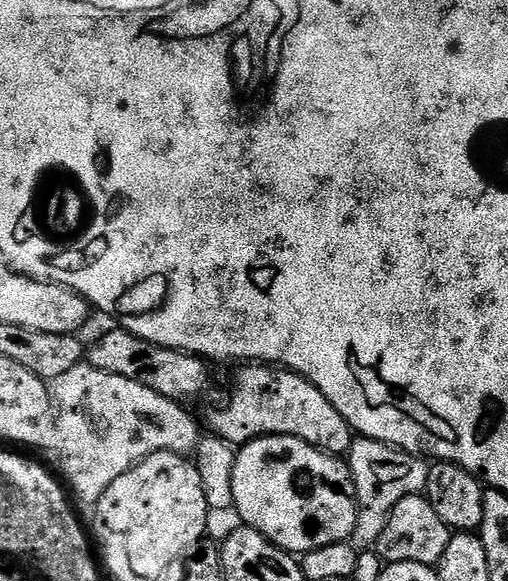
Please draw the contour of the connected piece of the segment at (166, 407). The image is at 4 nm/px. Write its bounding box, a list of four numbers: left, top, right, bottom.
[50,364,202,511]

